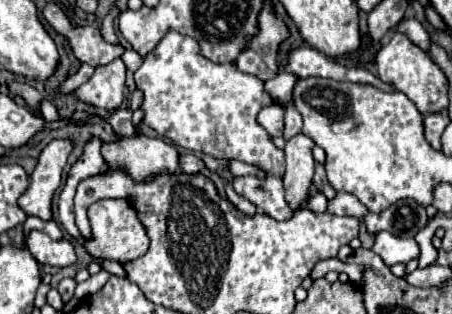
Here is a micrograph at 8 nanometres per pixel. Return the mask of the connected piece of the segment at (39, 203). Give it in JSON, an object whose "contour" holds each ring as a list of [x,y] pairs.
{"contour":[[[51,140],[39,154],[37,166],[31,174],[31,184],[19,198],[19,206],[27,216],[51,220],[51,200],[61,184],[61,172],[67,164],[67,156],[73,150],[71,140]]]}

